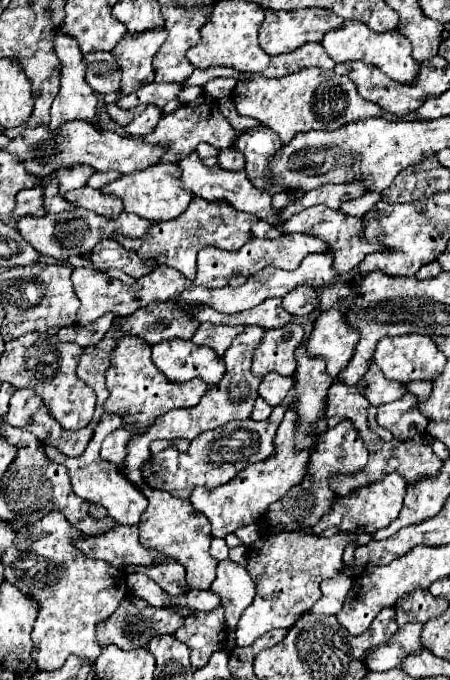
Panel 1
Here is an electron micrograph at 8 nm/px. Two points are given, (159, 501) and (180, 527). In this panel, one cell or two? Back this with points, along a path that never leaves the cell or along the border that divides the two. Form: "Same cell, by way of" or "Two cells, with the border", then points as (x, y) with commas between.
Same cell, by way of (178, 530)

